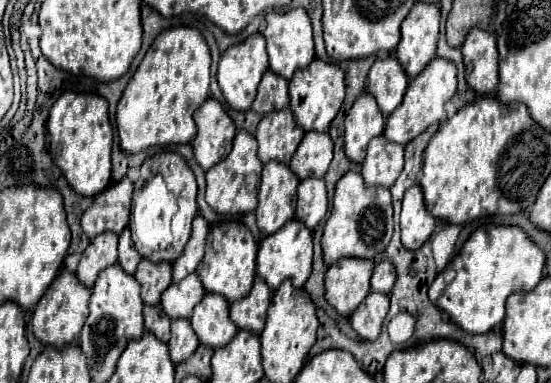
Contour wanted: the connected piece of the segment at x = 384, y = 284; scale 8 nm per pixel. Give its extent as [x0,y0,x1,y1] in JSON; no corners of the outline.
[371,258,397,294]

